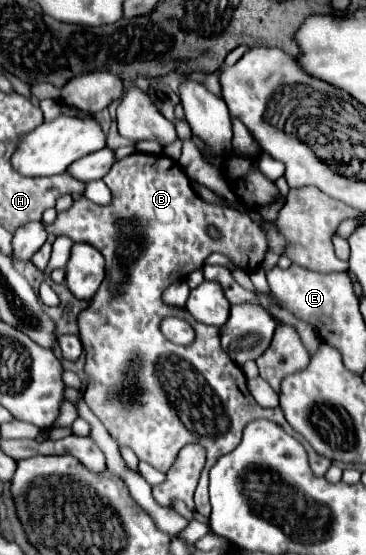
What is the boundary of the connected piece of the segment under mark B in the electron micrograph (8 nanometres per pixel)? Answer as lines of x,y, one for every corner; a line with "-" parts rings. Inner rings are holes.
134,152
134,154
130,154
130,156
122,158
122,160
118,160
118,162
112,166
112,170
106,174
104,182
106,182
106,186
112,190
112,204
110,204
110,206
98,206
98,204
90,202
86,196
82,196
82,198
74,200
74,204
72,204
68,210
60,212
54,224
48,224
48,226
46,226
46,232
48,232
48,234
54,234
54,236
68,236
72,242
86,242
86,244
94,246
96,250
100,250
100,254
106,258
106,280
102,282
98,294
94,296
92,306
88,306
88,308
80,314
80,320
78,320
78,322
80,322
80,340
82,340
84,350
86,350
86,378
88,378
88,388
86,388
86,398
84,398
84,400
86,400
88,408
102,420
102,424
106,426
106,430
110,432
110,436
112,436
118,444
130,446
130,448
136,452
136,456
138,456
140,460
152,464
156,470
160,470
162,473
167,473
168,468
176,462
178,452
184,448
184,444
200,444
200,446
204,446
204,450
206,450
206,464
204,464
204,468
200,474
200,480
198,480
198,486
196,486
196,492
194,492
194,504
196,504
196,510
198,510
202,516
208,518
208,514
210,514
208,470
216,464
216,460
218,460
220,456
232,452
232,450
240,444
240,440
242,440
242,430
246,428
246,424
252,422
252,420
258,420
258,418
268,418
268,420
274,420
276,424
280,424
280,426
282,426
286,432
290,432
292,436
294,436
294,430
292,430
292,426
286,422
286,418
284,418
284,414
282,414
280,408
262,408
262,406
252,398
252,394
250,394
248,388
246,388
246,376
242,374
242,368
240,368
238,364
234,364
234,362
230,360
230,356
228,356
228,354
222,350
222,346
220,346
220,328
216,328
216,326
206,326
206,324
196,322
184,308
170,308
170,306
166,306
166,304
162,302
162,292
164,292
164,288
168,288
170,284
174,284
174,282
186,278
190,272
200,270
200,268
204,266
204,260
206,260
210,254
214,254
214,252
220,252
220,254
224,254
224,256
230,256
232,262
234,262
238,268
242,268
242,270
246,270
246,268
248,268
248,270
254,270
254,268
258,268
258,266
262,264
262,260
264,260
264,256
266,256
266,250
268,250
268,242
266,242
266,236
264,236
264,232
260,230
260,226
258,226
256,222
252,222
246,214
236,212
236,210
226,208
226,206
220,206
220,204
208,204
208,202
204,202
204,200
192,190
192,184
190,184
190,180
188,180
188,176
180,170
180,166
178,166
174,160
170,160
170,158
162,156
162,154
140,154
140,152
-
210,226
214,226
214,228
220,232
220,238
212,238
212,236
208,234
208,228
210,228
-
166,316
184,318
184,320
194,328
196,340
194,340
192,344
188,344
188,346
180,346
180,344
168,342
166,336
160,332
160,322
162,322
162,318
166,318
-
130,378
134,380
134,386
136,386
138,394
124,394
126,382
128,382

